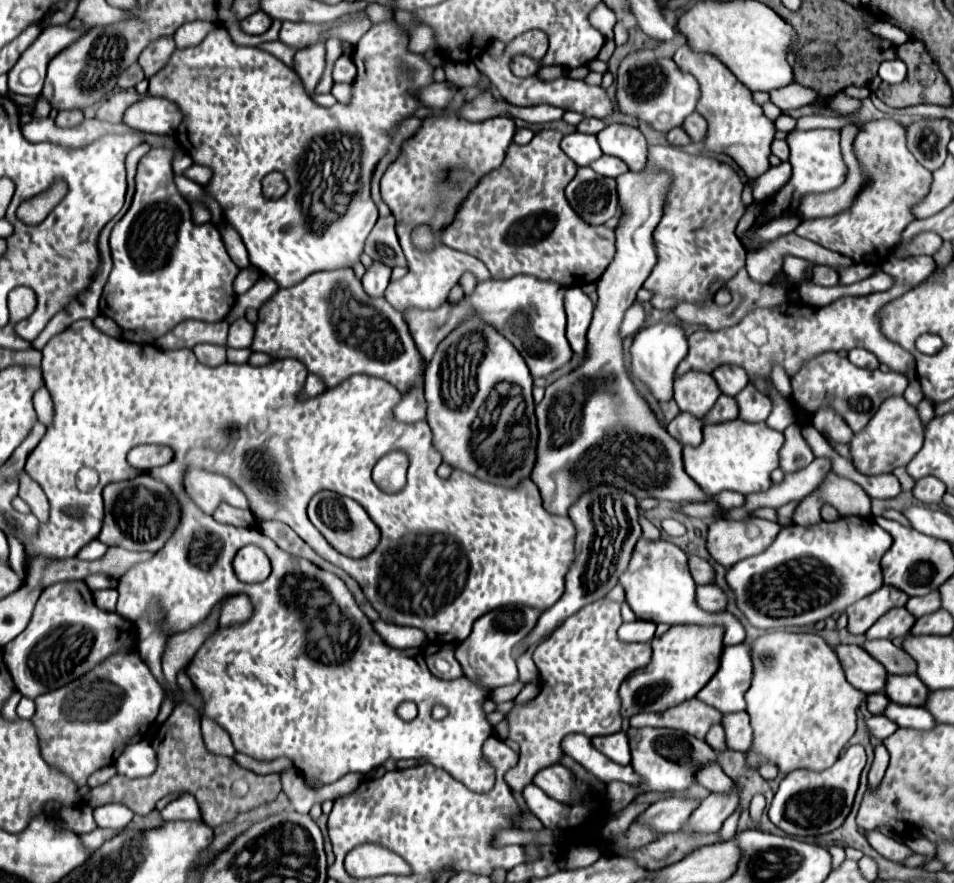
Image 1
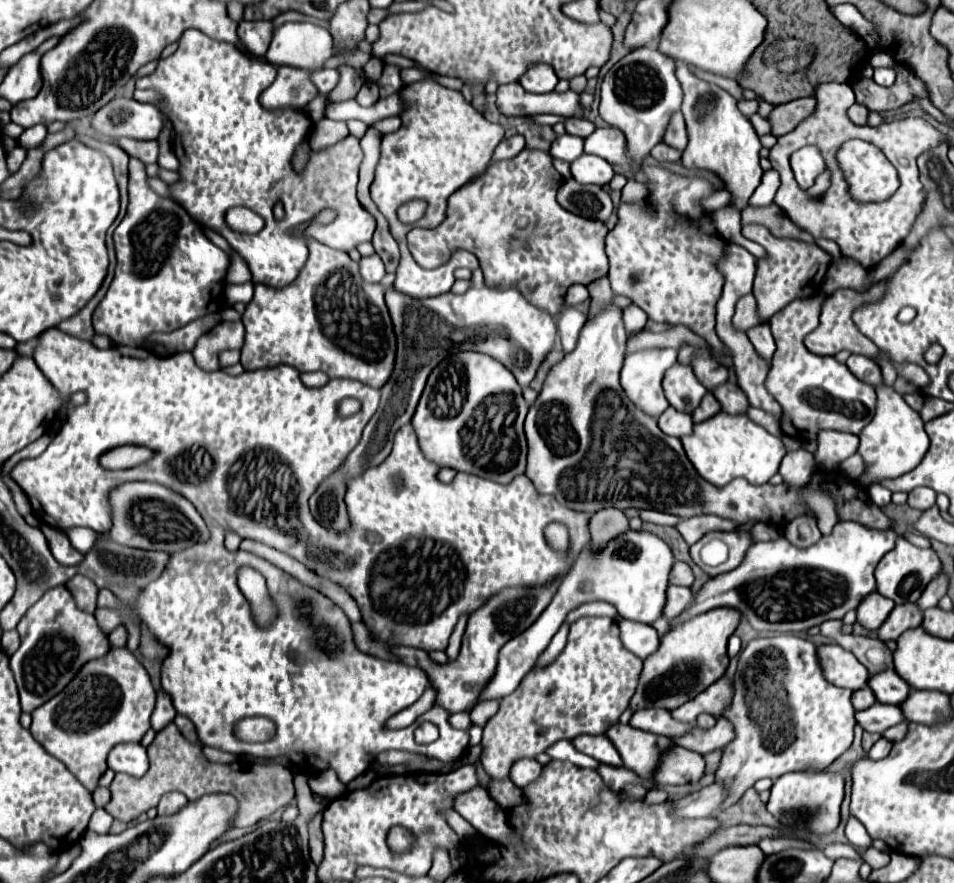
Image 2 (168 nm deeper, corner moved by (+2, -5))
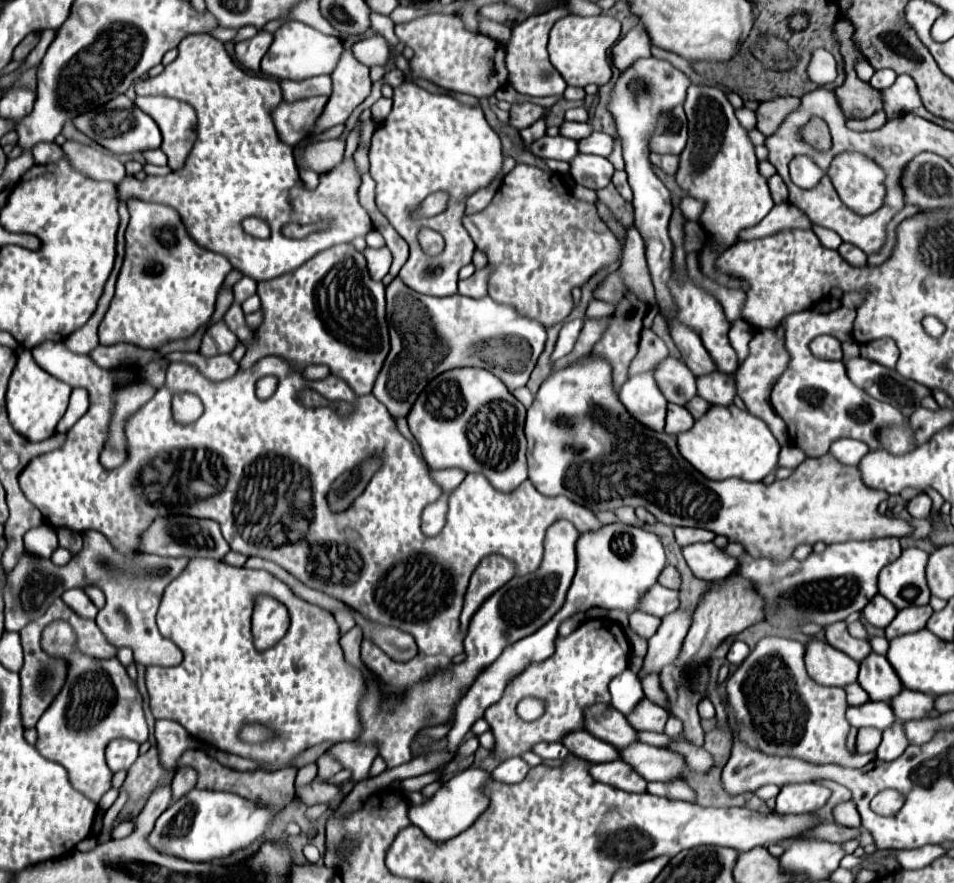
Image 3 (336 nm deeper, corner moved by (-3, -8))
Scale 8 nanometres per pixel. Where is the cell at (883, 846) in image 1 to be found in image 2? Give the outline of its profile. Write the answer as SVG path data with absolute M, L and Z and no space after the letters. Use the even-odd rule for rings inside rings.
M850 817L848 825L846 825L846 837L848 837L848 841L850 841L856 849L870 849L870 847L872 847L872 839L870 839L868 831L866 831L864 825L862 825L858 819L854 819L854 817Z

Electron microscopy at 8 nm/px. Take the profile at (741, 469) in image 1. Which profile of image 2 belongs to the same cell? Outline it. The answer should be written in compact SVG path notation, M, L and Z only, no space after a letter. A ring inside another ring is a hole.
M724 411L694 425L694 433L690 437L682 437L682 445L698 475L716 487L724 487L736 477L744 477L752 485L764 485L778 473L778 465L786 455L786 447L780 437L770 435L762 425L752 423L746 415L732 417Z

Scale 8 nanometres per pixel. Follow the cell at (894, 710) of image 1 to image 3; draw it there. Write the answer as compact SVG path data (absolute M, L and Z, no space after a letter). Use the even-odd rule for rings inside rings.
M865 702L863 706L847 706L847 722L853 728L885 730L895 722L895 714L887 702Z

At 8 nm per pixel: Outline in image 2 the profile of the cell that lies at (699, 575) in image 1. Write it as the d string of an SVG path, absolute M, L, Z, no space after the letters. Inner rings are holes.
M676 561L674 563L674 569L670 573L670 585L684 585L684 587L692 587L694 583L694 573L690 569L688 563L682 563L682 561Z

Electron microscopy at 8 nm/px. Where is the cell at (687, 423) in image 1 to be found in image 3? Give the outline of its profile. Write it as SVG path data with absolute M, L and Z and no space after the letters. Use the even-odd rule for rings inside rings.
M669 404L667 406L667 424L665 424L665 432L667 434L679 434L685 432L693 426L693 416L679 404Z

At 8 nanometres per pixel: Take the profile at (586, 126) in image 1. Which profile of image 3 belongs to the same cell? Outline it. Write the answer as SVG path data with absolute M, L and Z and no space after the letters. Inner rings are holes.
M563 122L559 126L559 134L565 136L565 138L571 138L571 140L581 140L581 138L589 136L591 132L593 132L593 128L587 122L585 124L581 124L581 122Z

